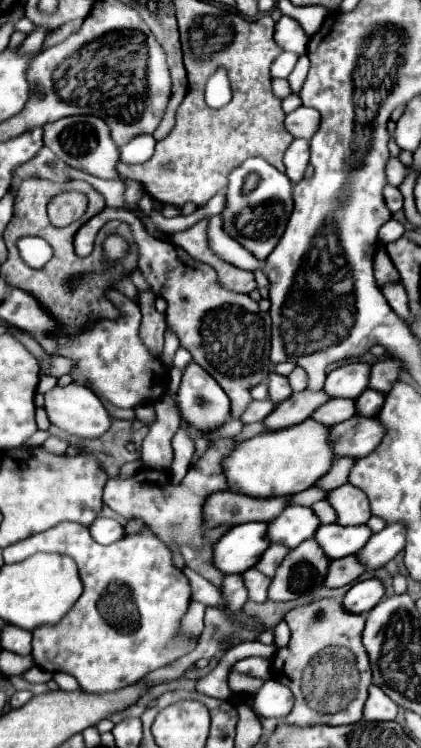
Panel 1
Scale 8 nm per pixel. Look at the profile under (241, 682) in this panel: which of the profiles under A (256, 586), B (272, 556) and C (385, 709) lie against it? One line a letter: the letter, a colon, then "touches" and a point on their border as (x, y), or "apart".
A: apart
B: apart
C: apart

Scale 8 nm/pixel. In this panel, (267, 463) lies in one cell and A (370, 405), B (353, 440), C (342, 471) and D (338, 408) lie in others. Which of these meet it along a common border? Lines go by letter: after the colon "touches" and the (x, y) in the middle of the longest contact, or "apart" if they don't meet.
A: apart
B: touches (331, 443)
C: touches (327, 471)
D: touches (320, 422)

